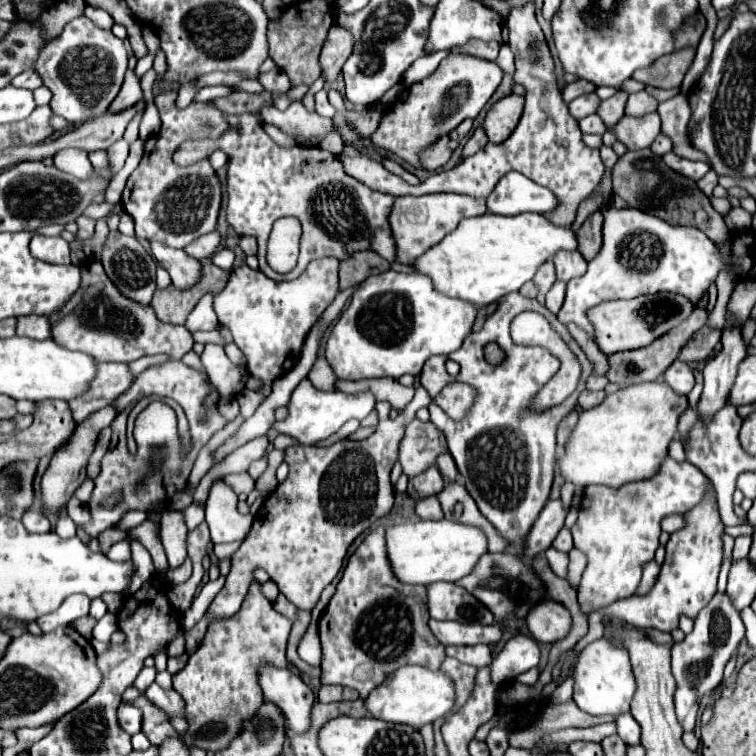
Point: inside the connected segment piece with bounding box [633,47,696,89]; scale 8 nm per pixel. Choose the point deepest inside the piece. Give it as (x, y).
(666, 73)

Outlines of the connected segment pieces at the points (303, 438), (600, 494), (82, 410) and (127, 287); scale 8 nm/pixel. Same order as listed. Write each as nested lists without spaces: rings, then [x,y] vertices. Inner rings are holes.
[[[303,379],[297,385],[297,389],[293,391],[291,401],[287,405],[289,417],[283,423],[275,423],[275,429],[279,433],[295,437],[301,445],[313,445],[321,439],[331,437],[333,433],[337,433],[351,419],[363,421],[373,411],[373,407],[375,407],[375,395],[371,391],[361,391],[361,393],[353,393],[353,395],[339,393],[339,391],[325,393],[325,391],[315,389],[309,379]]]
[[[667,457],[659,471],[641,481],[627,483],[619,489],[589,485],[583,493],[577,523],[571,527],[573,543],[587,555],[587,567],[579,585],[579,603],[583,613],[595,605],[631,597],[641,581],[641,569],[655,557],[661,535],[661,519],[669,513],[687,513],[697,507],[709,493],[707,477],[691,463],[677,463]]]
[[[99,363],[99,373],[91,383],[91,389],[69,403],[75,421],[83,423],[91,413],[111,405],[133,385],[133,381],[135,375],[125,363]]]
[[[111,231],[107,237],[107,243],[105,243],[105,249],[101,253],[101,263],[105,267],[107,277],[121,291],[121,295],[125,295],[127,299],[141,303],[141,305],[151,303],[153,291],[157,289],[157,285],[155,285],[157,261],[145,251],[145,247],[135,237],[127,237],[127,235],[121,235],[119,231]]]

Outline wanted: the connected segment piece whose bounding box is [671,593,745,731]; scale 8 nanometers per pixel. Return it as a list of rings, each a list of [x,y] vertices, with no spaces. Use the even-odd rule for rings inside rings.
[[[717,593],[711,599],[711,603],[707,605],[707,609],[703,609],[699,613],[699,617],[695,619],[695,627],[685,637],[685,641],[673,645],[671,665],[673,665],[673,675],[677,681],[675,709],[677,709],[677,719],[685,731],[693,731],[701,695],[711,693],[711,689],[715,689],[721,683],[723,669],[743,637],[745,637],[745,625],[741,621],[739,613],[735,609],[731,609],[727,595]]]

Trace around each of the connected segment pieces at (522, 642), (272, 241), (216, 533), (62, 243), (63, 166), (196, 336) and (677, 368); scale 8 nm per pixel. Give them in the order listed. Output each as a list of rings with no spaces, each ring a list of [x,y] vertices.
[[[527,635],[511,637],[503,651],[491,663],[491,675],[495,683],[511,681],[513,677],[539,665],[541,649],[539,643]]]
[[[293,217],[277,219],[269,237],[267,247],[267,263],[277,273],[289,273],[299,255],[299,237],[301,237],[301,225]]]
[[[222,479],[211,487],[205,509],[205,520],[210,529],[213,544],[229,543],[244,539],[235,524],[238,495],[229,489]]]
[[[33,235],[31,255],[47,263],[71,263],[69,261],[69,243],[63,237],[45,237]]]
[[[63,149],[55,155],[55,167],[77,177],[79,181],[87,181],[93,177],[93,165],[85,151],[81,149]]]
[[[216,330],[209,332],[197,331],[192,333],[192,337],[195,343],[202,343],[202,344],[213,343],[224,347],[224,341]]]
[[[675,361],[665,373],[663,373],[663,381],[677,393],[677,395],[687,395],[693,385],[695,385],[695,377],[693,371],[687,363]]]

